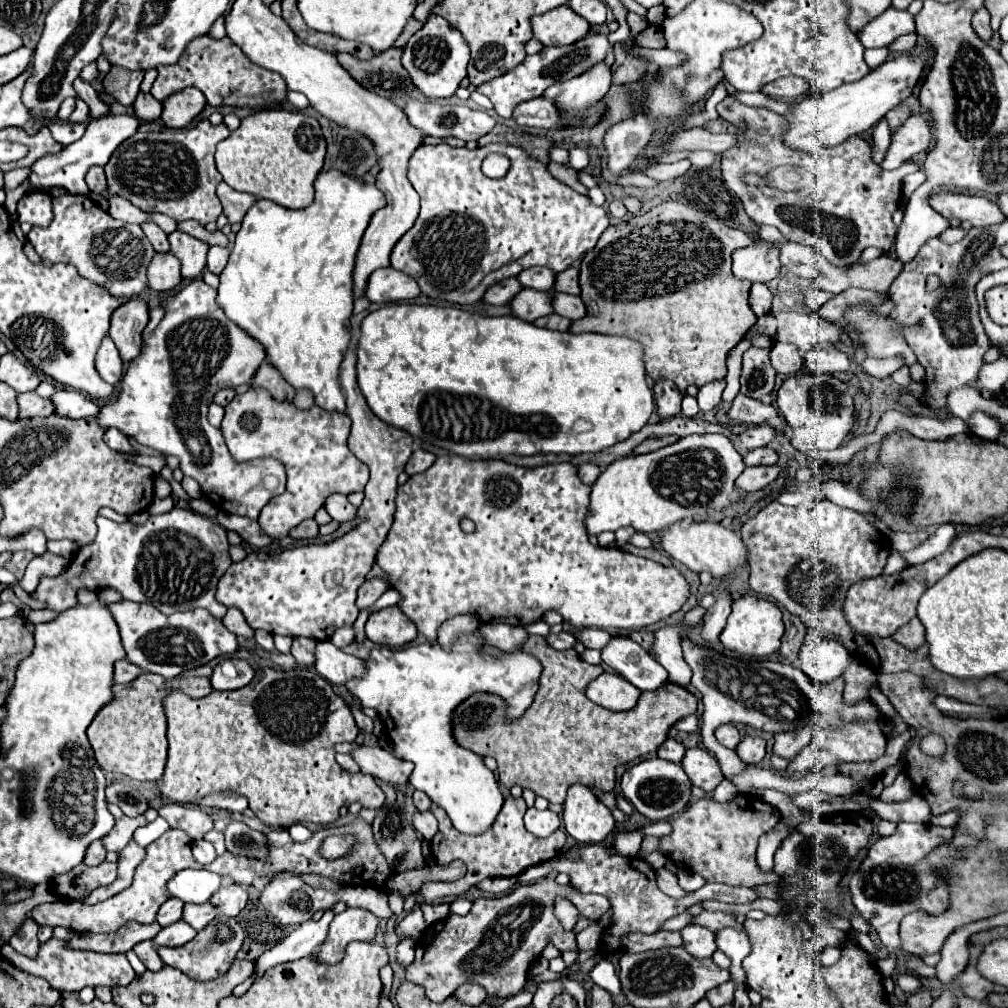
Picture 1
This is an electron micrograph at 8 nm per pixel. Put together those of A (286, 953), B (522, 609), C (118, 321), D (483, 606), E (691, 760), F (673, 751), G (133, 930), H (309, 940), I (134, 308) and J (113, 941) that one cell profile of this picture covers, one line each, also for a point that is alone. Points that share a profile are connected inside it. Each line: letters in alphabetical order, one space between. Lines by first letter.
A H
B D
C I
E
F
G J

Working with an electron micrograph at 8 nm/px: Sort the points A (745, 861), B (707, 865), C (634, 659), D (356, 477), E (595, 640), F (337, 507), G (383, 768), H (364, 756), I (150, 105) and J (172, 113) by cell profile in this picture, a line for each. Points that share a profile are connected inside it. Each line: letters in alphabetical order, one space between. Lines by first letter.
A B
C
D
E
F
G H
I
J

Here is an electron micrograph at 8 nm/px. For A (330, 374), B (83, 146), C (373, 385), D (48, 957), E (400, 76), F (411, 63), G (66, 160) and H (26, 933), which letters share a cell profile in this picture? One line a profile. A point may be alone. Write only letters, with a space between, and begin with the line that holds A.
A
B G
C
D
E
F
H

